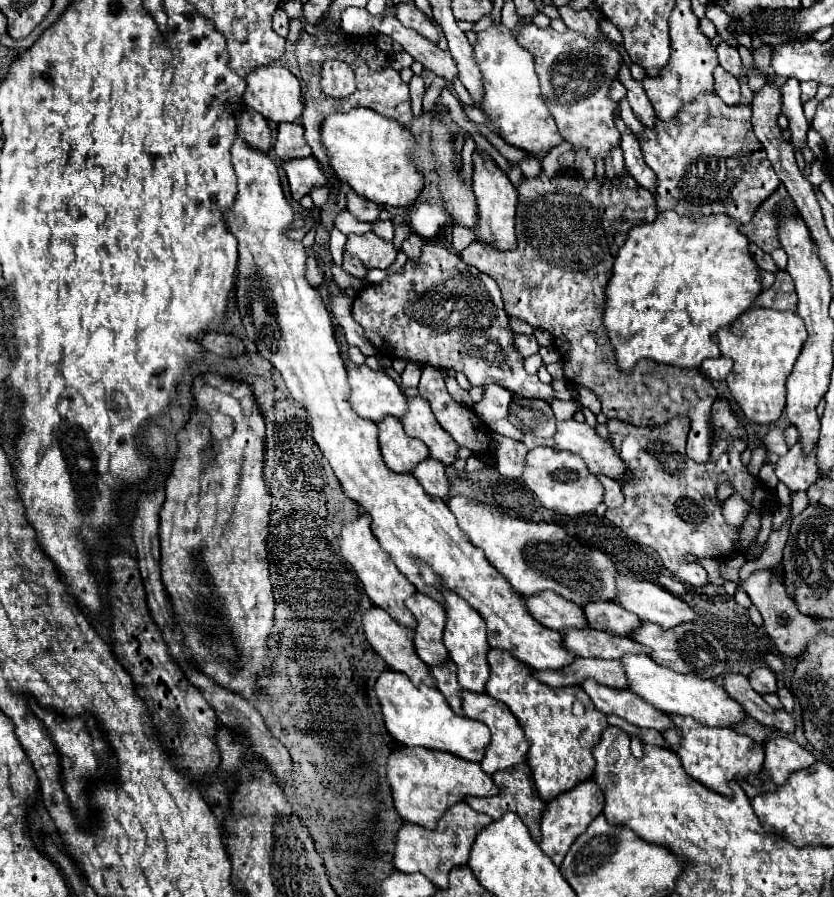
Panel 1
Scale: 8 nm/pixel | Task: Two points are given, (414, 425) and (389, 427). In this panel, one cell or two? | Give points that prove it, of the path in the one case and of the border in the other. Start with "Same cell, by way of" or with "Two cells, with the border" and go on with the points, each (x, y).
Two cells, with the border (401, 420), (405, 433), (407, 433), (409, 437), (420, 439), (421, 441), (423, 441), (425, 445), (427, 445), (430, 451), (430, 458)

